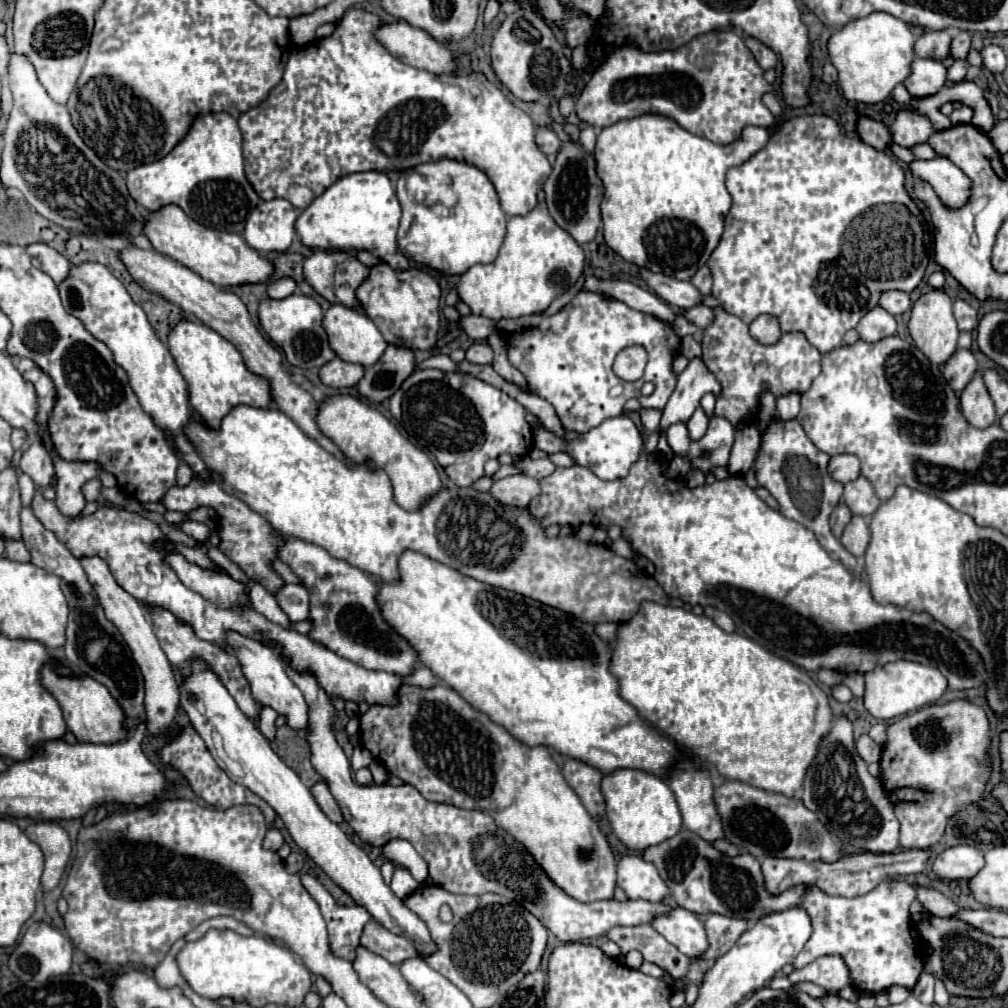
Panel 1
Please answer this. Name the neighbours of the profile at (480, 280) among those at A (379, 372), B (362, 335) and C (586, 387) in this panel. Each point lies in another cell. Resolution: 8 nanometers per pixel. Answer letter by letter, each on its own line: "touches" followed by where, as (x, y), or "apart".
A: apart
B: apart
C: touches (509, 318)

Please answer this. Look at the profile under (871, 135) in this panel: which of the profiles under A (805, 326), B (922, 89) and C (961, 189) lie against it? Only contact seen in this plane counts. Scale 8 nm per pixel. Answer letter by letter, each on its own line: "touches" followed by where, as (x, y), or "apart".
A: touches (870, 145)
B: apart
C: apart

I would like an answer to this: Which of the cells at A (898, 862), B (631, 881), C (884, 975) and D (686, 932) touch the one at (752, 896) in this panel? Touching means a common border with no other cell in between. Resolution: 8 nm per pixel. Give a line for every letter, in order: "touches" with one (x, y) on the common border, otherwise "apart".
A: touches (767, 888)
B: touches (659, 874)
C: touches (801, 896)
D: touches (688, 910)

